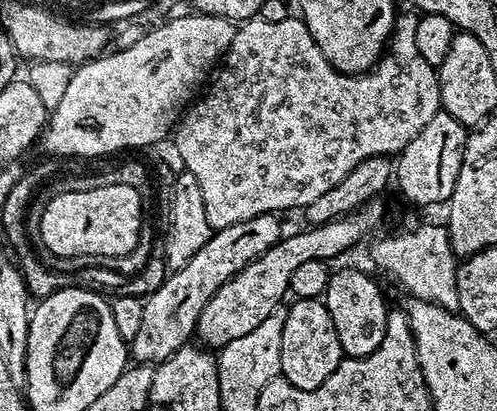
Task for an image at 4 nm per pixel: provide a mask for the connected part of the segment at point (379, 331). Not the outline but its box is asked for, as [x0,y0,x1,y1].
[324,268,388,357]

